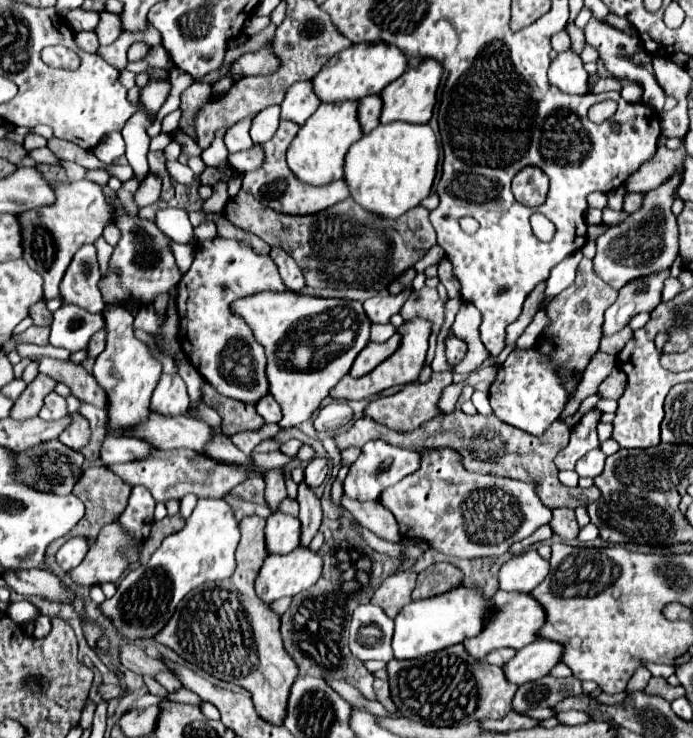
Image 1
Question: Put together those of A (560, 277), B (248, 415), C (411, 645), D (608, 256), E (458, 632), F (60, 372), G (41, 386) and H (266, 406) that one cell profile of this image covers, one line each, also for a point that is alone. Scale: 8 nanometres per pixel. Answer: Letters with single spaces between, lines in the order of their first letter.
A
B
C E
D
F
G
H

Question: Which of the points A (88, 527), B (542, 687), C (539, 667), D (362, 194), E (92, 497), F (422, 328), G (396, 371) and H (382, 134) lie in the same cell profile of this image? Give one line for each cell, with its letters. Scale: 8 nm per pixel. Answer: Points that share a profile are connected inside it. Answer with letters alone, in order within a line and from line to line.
A E
B
C
D H
F G

